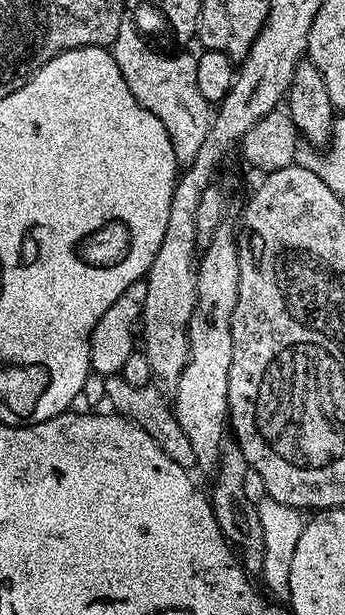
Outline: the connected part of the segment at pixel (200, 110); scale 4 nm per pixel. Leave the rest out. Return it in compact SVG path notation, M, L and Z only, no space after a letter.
M131 18L121 22L121 30L117 30L117 38L109 46L111 57L117 62L117 70L121 70L121 78L125 78L125 86L133 94L149 114L157 114L161 118L161 126L169 134L169 142L173 142L173 154L180 165L191 164L197 158L197 150L201 150L201 142L205 142L205 134L209 134L212 105L201 98L201 90L197 90L197 62L192 53L179 52L176 56L166 56L147 45L147 40L135 29Z

